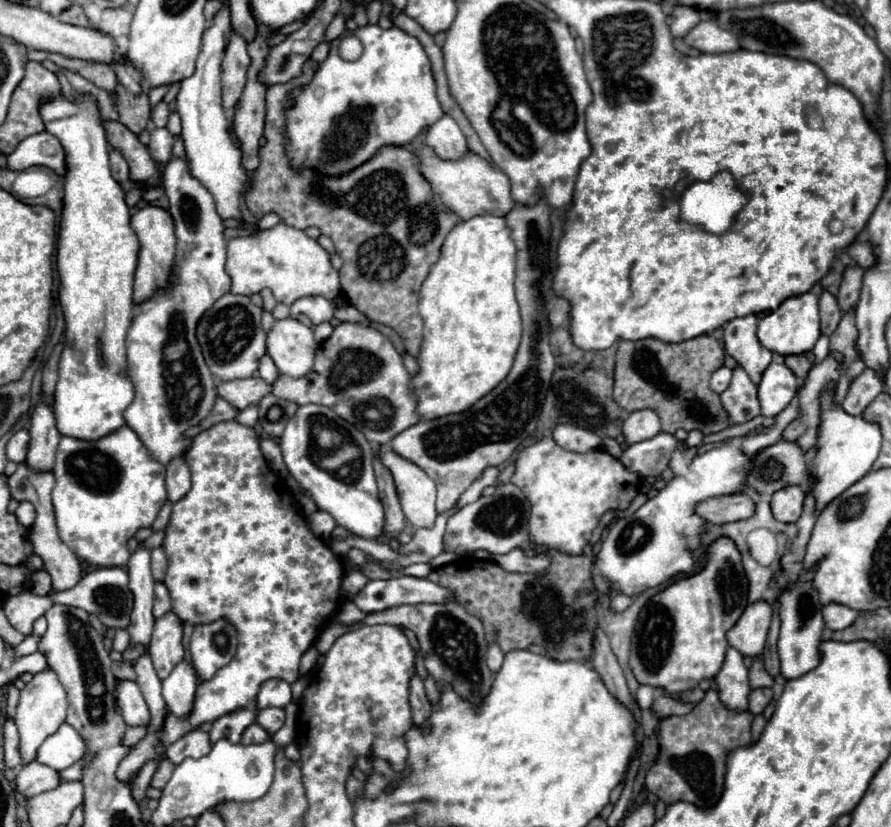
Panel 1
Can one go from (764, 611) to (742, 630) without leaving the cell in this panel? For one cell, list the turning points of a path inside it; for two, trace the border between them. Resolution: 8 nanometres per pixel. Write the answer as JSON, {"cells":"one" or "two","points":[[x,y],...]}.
{"cells":"one","points":[[751,622]]}

